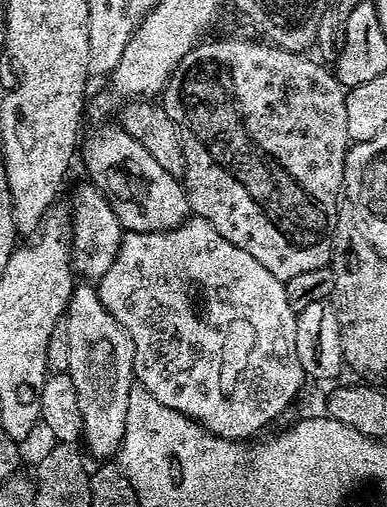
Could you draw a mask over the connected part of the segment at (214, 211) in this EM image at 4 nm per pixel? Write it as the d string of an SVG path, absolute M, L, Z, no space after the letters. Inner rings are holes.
M215 39L212 43L200 42L173 69L166 87L161 92L161 106L177 125L183 150L183 173L181 182L187 192L187 206L198 218L209 221L225 241L233 241L237 249L245 249L249 257L254 257L273 273L273 277L286 280L305 273L308 269L321 269L331 262L331 242L339 216L341 192L343 191L343 170L347 148L352 141L345 118L345 97L347 91L338 83L334 74L318 58L307 53L286 51L272 47L266 41L254 43L251 39Z

